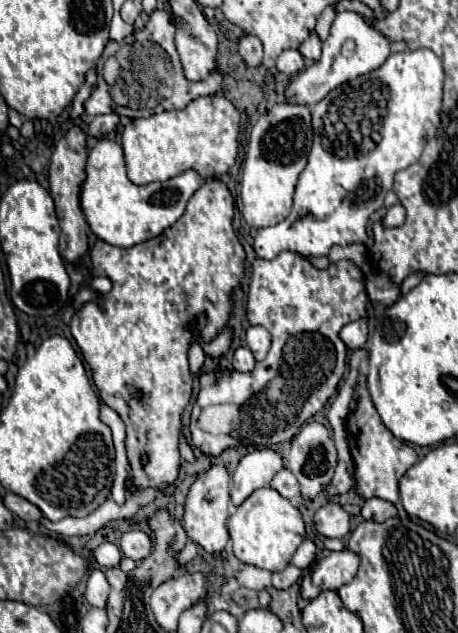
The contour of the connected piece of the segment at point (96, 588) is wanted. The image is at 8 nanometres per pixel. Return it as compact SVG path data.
M94 570L86 582L86 598L92 606L96 608L104 608L106 606L106 600L108 600L108 592L110 592L110 586L104 578L104 572L102 570Z

